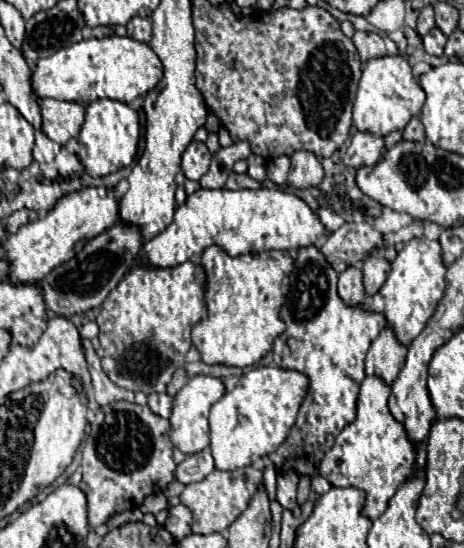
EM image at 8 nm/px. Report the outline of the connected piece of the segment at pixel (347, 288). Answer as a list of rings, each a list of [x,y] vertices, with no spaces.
[[[347,267],[339,275],[339,295],[347,305],[361,305],[365,303],[365,289],[363,289],[363,271],[359,267]]]

